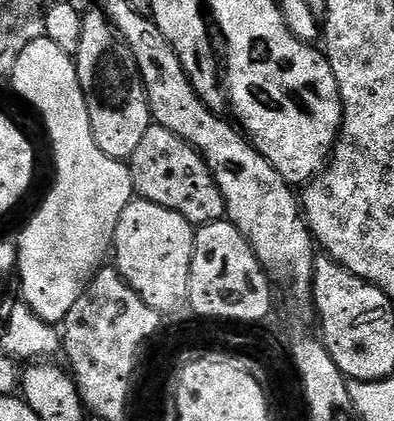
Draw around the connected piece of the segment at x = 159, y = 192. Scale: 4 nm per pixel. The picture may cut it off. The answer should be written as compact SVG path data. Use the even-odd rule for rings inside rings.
M157 124L150 125L148 132L144 132L140 145L136 147L136 152L132 152L132 156L128 159L128 165L137 197L148 200L152 204L160 204L160 208L168 208L168 212L180 212L180 216L184 216L184 220L188 220L195 228L209 222L220 222L226 218L224 196L208 164L200 156L200 152L192 144L188 144L188 140L176 136L176 132L170 132L168 128Z

